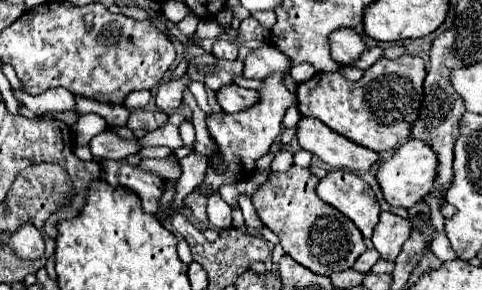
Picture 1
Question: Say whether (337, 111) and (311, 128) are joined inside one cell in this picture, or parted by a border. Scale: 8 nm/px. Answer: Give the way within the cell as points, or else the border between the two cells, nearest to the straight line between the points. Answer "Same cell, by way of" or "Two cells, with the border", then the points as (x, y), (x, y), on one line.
Two cells, with the border (303, 116), (319, 119), (319, 121), (325, 123), (327, 127), (336, 131), (339, 135), (358, 143), (360, 146), (363, 145), (363, 147), (380, 152)

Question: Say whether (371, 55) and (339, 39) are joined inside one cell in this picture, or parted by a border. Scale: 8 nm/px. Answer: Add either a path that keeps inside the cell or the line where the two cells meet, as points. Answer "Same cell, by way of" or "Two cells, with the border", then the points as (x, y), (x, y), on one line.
Two cells, with the border (355, 66), (357, 59), (361, 57), (361, 55), (366, 51), (366, 49)

